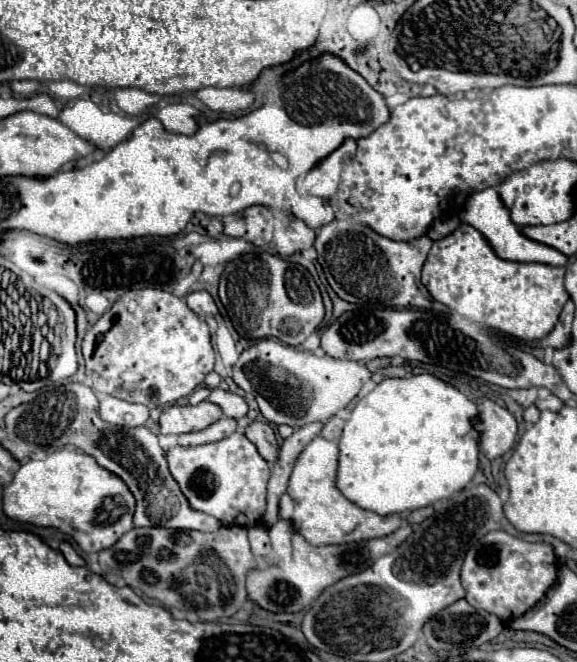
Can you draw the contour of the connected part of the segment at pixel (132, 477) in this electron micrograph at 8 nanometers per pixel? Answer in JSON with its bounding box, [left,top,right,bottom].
[5,384,223,532]

